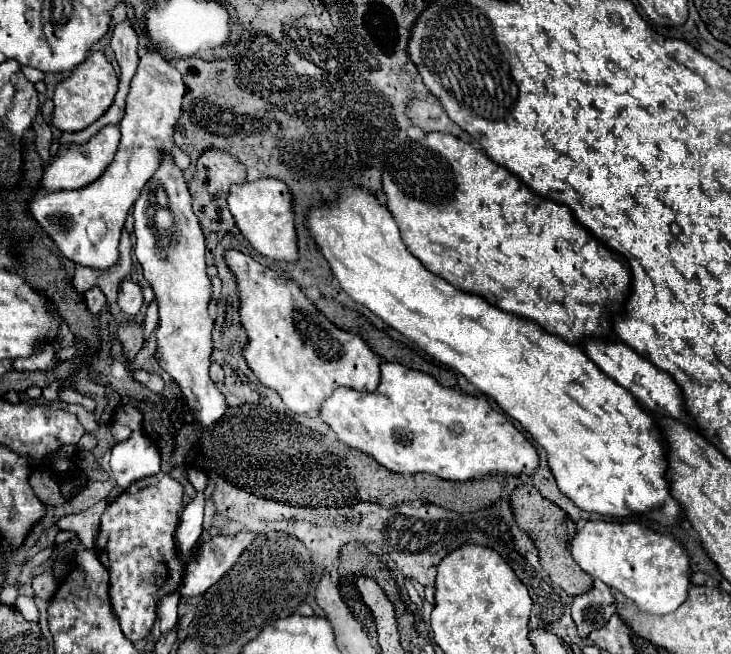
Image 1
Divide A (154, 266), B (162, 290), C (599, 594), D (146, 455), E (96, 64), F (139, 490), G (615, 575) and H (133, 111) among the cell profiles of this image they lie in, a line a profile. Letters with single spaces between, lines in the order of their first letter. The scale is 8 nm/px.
A B
C
D
E
F
G
H

